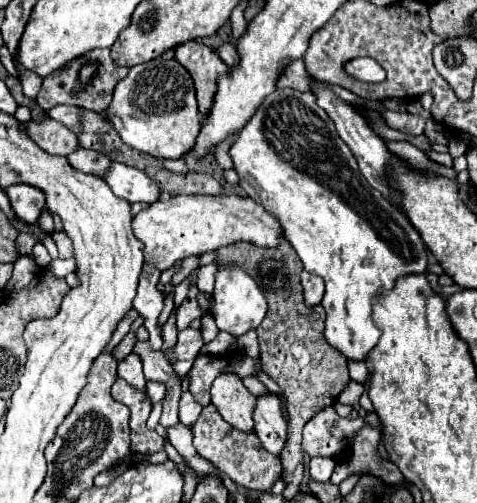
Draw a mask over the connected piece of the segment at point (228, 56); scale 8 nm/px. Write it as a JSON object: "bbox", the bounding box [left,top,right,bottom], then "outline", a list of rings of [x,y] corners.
{"bbox":[219,43,237,67],"outline":[[[223,43],[221,47],[219,47],[219,57],[229,65],[229,67],[233,67],[235,65],[235,59],[237,59],[237,51],[235,51],[235,45],[233,43]]]}

